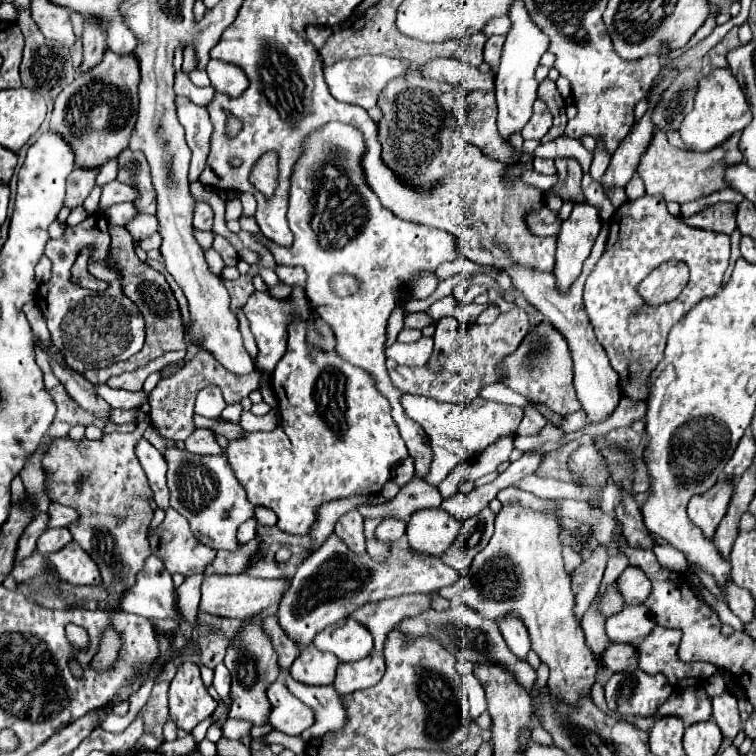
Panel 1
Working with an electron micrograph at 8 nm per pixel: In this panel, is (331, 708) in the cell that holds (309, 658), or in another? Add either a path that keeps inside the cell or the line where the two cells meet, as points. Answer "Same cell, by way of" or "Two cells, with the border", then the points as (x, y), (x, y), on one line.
Two cells, with the border (288, 670), (290, 672), (290, 675), (293, 677), (293, 680), (299, 681), (301, 684), (306, 684), (307, 686), (333, 685)

